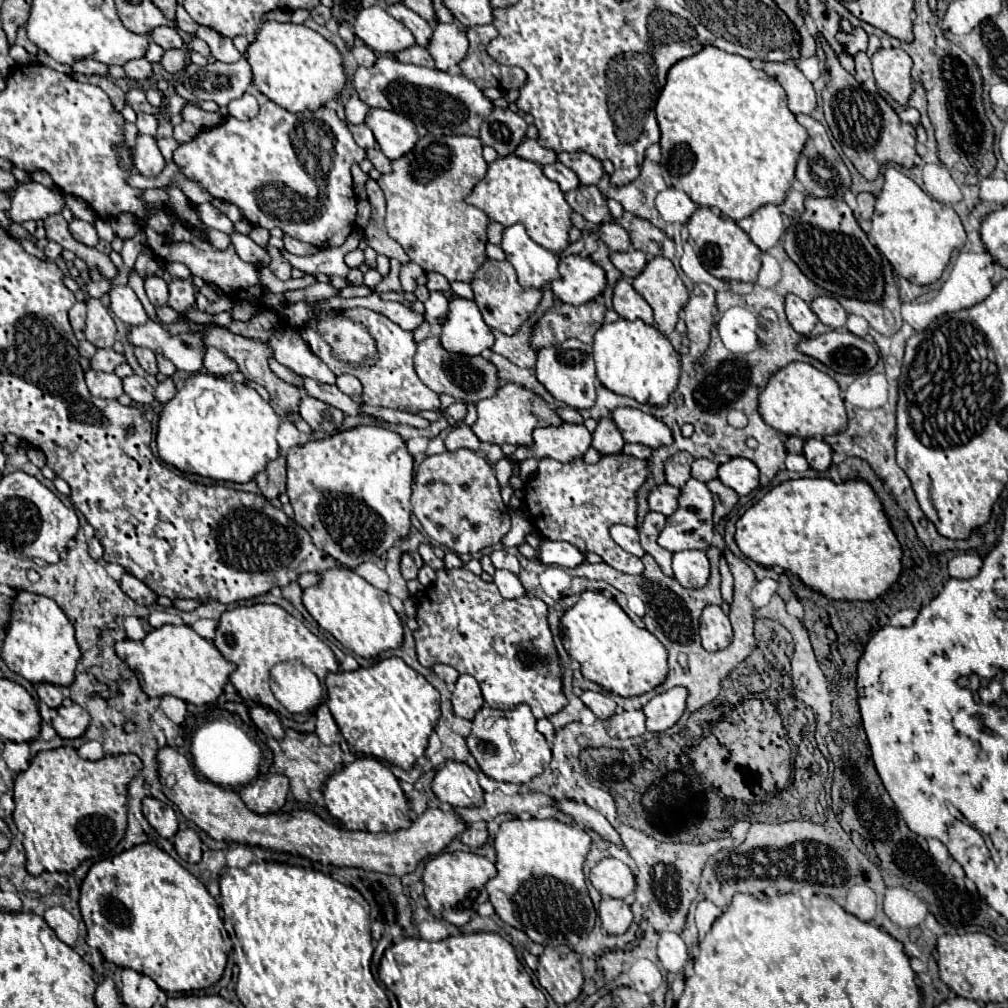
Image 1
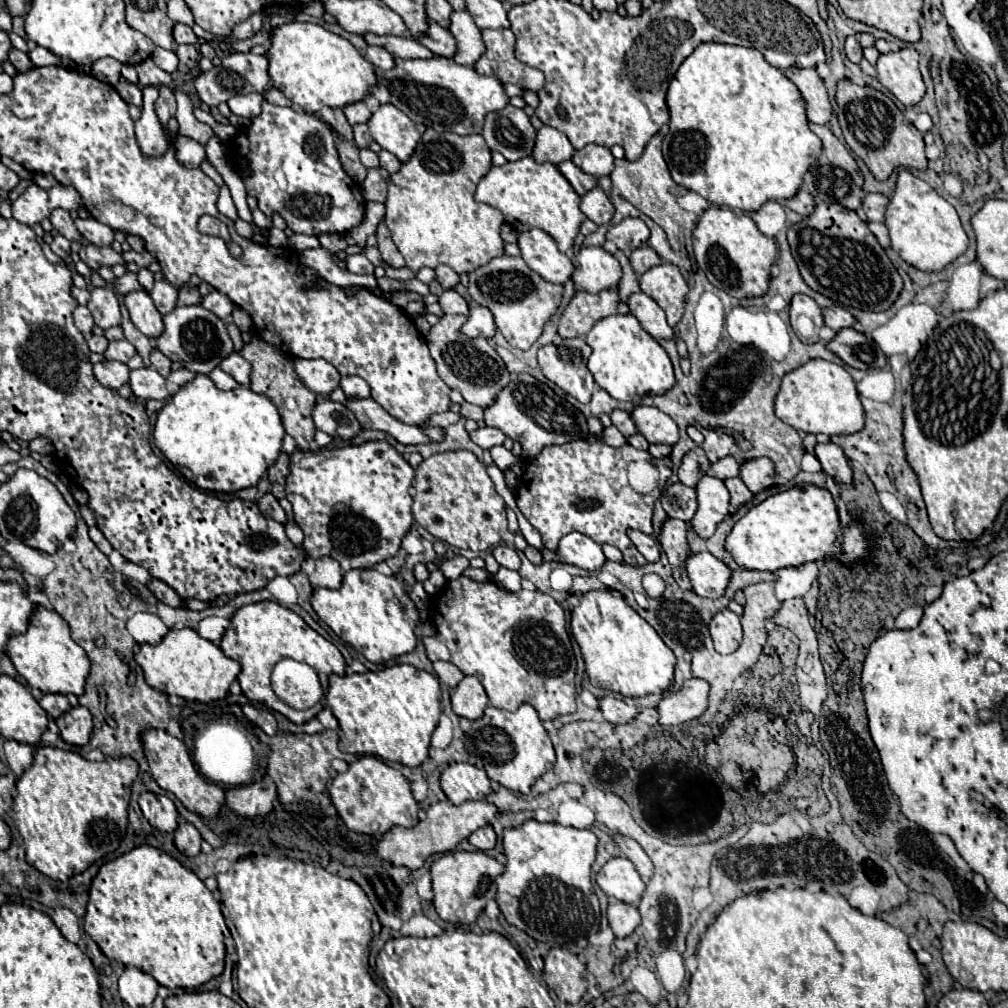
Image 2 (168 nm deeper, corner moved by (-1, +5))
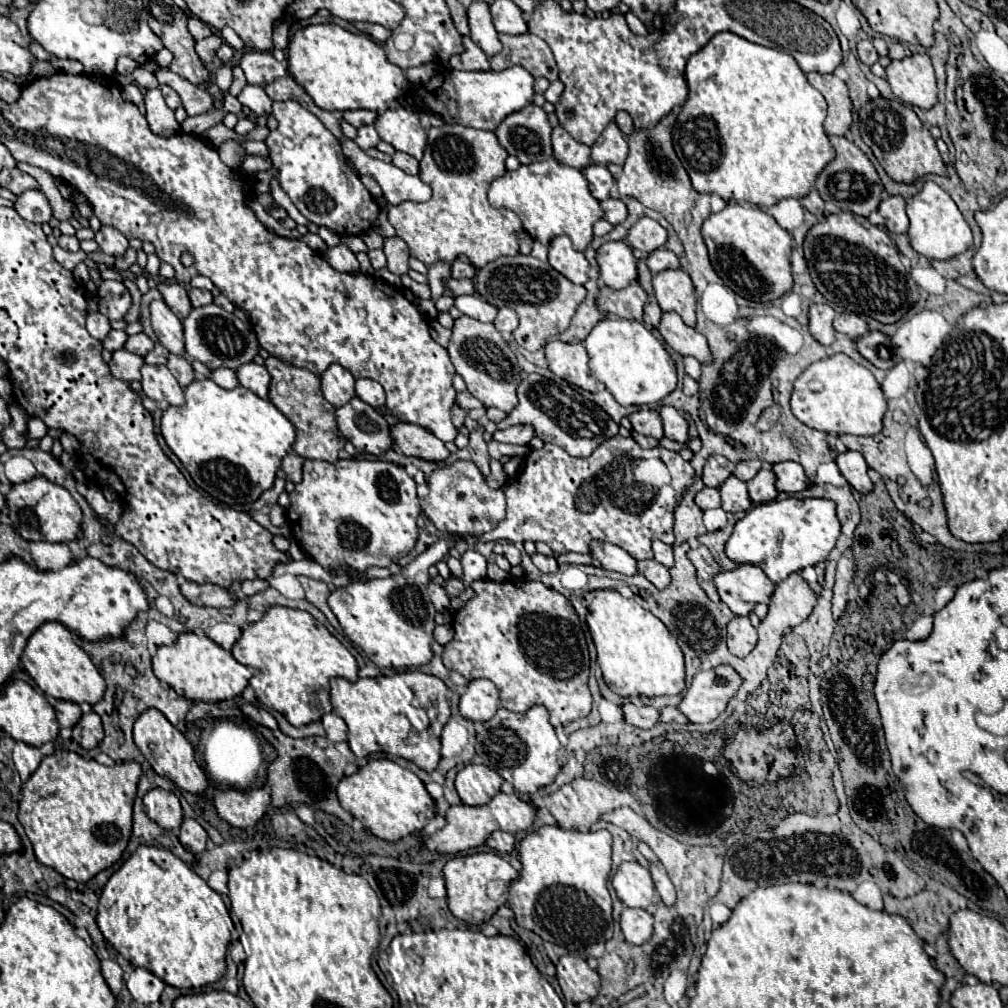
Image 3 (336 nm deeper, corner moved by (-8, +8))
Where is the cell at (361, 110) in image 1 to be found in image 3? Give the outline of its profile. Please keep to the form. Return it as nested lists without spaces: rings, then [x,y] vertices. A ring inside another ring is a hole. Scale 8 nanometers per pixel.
[[[347,110],[347,112],[343,112],[343,118],[349,124],[353,124],[355,128],[359,128],[365,124],[373,124],[377,118],[377,112],[373,112],[373,110]]]

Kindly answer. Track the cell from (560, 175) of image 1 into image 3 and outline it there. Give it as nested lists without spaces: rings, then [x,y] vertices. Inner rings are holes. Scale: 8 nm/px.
[[[589,164],[587,168],[581,170],[583,176],[587,178],[589,182],[589,188],[591,188],[591,194],[597,198],[597,200],[603,200],[603,198],[609,198],[609,190],[615,182],[615,178],[609,174],[609,170],[601,164]]]

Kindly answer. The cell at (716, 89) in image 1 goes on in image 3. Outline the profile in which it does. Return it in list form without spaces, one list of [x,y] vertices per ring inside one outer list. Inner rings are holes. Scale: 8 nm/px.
[[[719,32],[689,58],[685,80],[689,94],[673,126],[673,146],[697,192],[769,208],[781,198],[803,198],[823,166],[835,156],[823,130],[827,102],[807,82],[791,54],[753,44],[733,32]]]

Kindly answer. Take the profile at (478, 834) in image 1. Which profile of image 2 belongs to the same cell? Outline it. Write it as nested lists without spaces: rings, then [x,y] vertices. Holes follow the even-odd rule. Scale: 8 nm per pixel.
[[[488,825],[488,827],[474,831],[468,841],[480,851],[488,851],[488,849],[494,849],[494,845],[496,845],[496,833],[494,833],[492,826]]]

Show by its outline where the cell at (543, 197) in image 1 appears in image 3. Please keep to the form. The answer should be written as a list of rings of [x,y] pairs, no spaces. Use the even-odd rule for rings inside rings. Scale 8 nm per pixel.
[[[553,158],[533,162],[529,166],[521,164],[517,170],[495,178],[489,188],[489,204],[493,208],[513,210],[533,240],[547,244],[551,238],[567,234],[579,252],[589,246],[593,238],[593,224],[603,216],[603,210],[591,196],[581,170],[563,166]]]

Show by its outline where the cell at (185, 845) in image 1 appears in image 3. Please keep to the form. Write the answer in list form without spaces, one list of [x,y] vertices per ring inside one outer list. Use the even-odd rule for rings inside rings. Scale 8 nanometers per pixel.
[[[185,818],[183,824],[181,824],[181,834],[179,834],[179,840],[181,844],[193,852],[193,854],[199,854],[205,850],[205,844],[207,844],[207,832],[203,830],[203,826],[193,820],[193,818]]]

